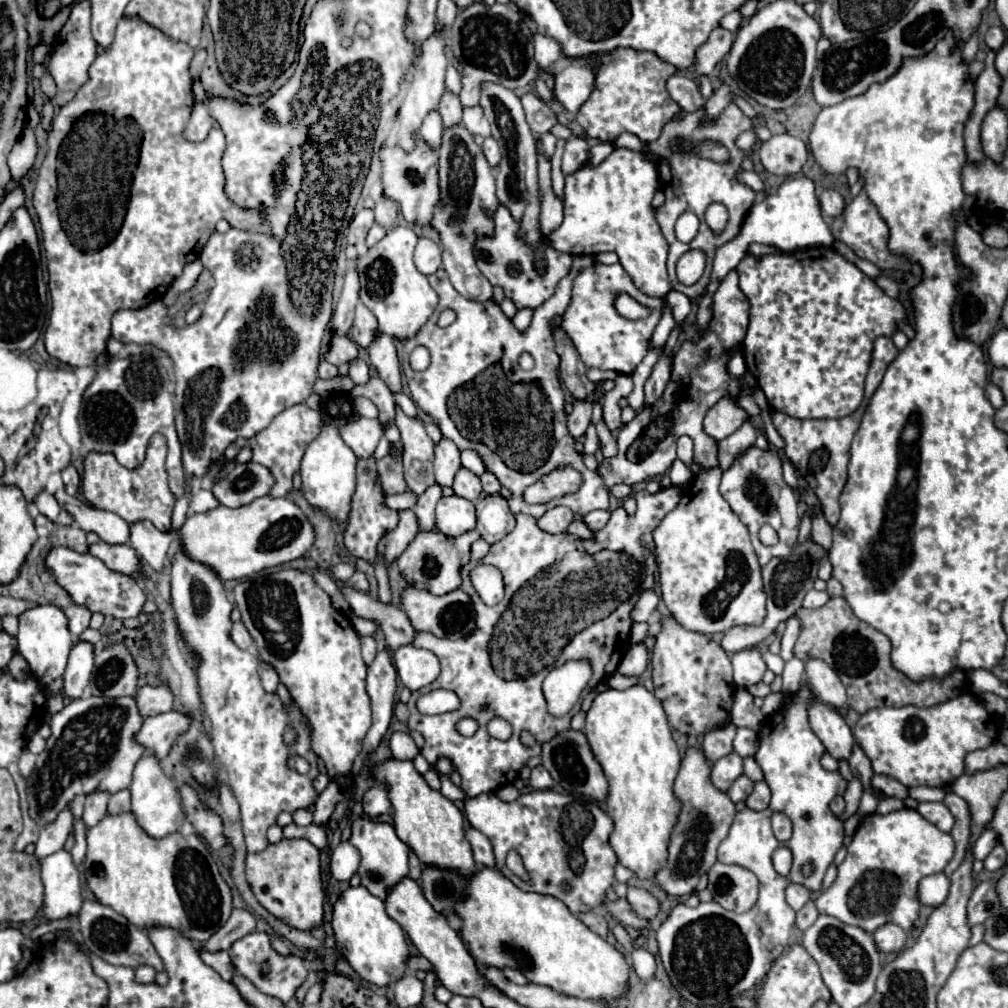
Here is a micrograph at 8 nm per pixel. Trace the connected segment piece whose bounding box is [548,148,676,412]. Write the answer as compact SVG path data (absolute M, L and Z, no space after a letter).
M614 148L614 152L600 166L592 168L584 164L578 172L566 178L564 219L560 227L548 236L549 244L554 250L572 254L572 256L596 254L606 250L616 252L620 258L620 264L630 274L636 288L644 290L644 294L648 294L650 298L664 300L660 322L652 334L654 348L632 372L634 390L628 396L628 402L634 412L638 412L644 406L644 382L648 380L650 370L658 360L660 346L664 346L664 342L668 340L676 324L672 310L666 302L666 294L672 290L672 284L666 274L668 244L656 222L656 210L652 208L652 198L658 192L658 188L660 188L658 170L652 160L628 148Z

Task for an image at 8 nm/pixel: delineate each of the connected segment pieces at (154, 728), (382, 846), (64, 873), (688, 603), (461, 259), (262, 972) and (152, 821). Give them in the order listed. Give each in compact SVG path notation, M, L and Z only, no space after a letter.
M164 712L152 718L146 718L142 728L134 734L134 740L148 752L152 752L158 760L166 758L170 746L176 736L186 732L190 726L190 718L180 712Z
M358 818L352 824L350 844L356 846L360 850L360 854L362 854L360 868L358 868L360 884L370 894L386 900L386 896L392 890L392 886L396 886L396 882L400 882L400 878L408 876L408 854L410 854L410 848L396 836L396 832L394 832L394 828L390 824L374 824L368 818Z
M60 850L42 860L42 884L44 884L44 918L48 922L76 916L82 906L80 878L66 850Z
M692 464L692 472L696 476L692 484L682 492L678 506L668 512L666 518L652 532L656 544L656 564L660 572L662 600L684 628L708 636L724 634L732 626L740 624L760 624L766 616L766 594L748 528L740 522L740 518L732 512L730 504L718 492L722 470L702 470L698 464Z
M464 126L444 130L438 152L438 184L440 200L436 204L430 228L438 234L442 246L442 268L462 296L476 302L486 302L492 298L492 284L476 266L476 240L482 236L492 236L498 198L494 176L482 148L474 144L472 134Z
M250 932L244 938L236 940L232 944L232 962L236 966L236 970L246 976L260 992L274 996L278 1000L282 1000L284 1004L294 996L296 988L306 980L308 970L304 966L304 958L298 956L280 956L274 952L274 948L270 946L270 938L264 932Z
M148 754L142 756L134 768L132 774L132 784L130 784L130 794L132 794L132 814L138 822L138 826L150 836L150 838L164 838L172 832L176 832L176 816L182 816L180 810L180 800L178 800L178 792L174 790L170 778L166 778L166 774L160 770L158 760Z

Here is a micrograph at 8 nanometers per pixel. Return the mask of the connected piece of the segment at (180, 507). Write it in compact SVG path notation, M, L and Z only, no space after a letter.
M182 496L182 498L176 502L176 508L174 508L174 522L172 522L172 526L174 526L174 528L180 528L180 524L182 524L184 518L186 518L186 514L188 514L188 498Z

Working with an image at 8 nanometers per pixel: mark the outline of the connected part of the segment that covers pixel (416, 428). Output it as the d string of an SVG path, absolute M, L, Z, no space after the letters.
M402 410L396 412L396 426L400 428L404 444L404 478L408 490L422 494L428 486L436 484L432 470L434 442L428 438L424 424L408 418Z

